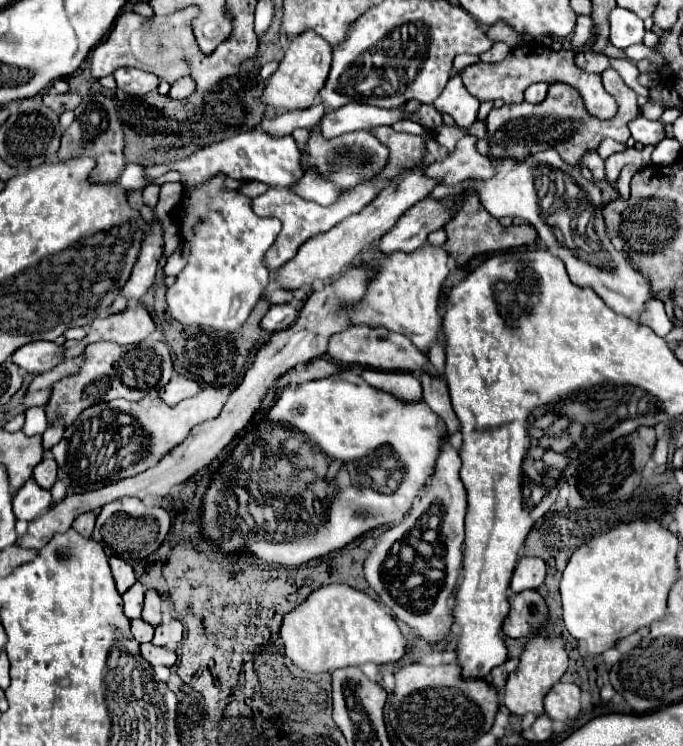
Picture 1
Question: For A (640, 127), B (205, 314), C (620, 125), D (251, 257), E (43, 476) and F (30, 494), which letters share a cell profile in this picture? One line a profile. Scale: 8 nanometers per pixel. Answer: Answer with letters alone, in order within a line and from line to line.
A
B D
C
E
F

